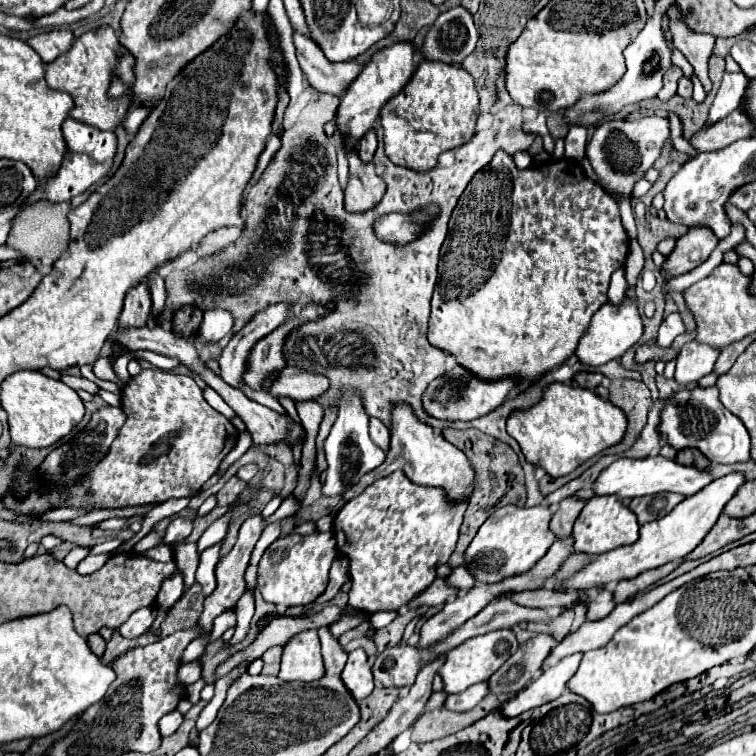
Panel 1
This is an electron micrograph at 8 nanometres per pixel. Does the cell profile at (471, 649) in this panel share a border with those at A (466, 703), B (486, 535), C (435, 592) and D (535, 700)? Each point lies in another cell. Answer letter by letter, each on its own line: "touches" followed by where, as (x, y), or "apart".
A: touches (467, 688)
B: apart
C: apart
D: apart

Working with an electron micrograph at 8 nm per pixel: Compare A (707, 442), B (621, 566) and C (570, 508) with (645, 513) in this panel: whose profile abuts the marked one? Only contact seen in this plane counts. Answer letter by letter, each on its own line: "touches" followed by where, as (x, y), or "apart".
A: apart
B: touches (664, 515)
C: apart

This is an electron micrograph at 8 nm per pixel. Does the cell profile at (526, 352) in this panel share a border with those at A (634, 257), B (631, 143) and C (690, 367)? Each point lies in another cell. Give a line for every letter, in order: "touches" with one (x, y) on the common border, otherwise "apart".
A: touches (627, 254)
B: touches (621, 219)
C: apart

